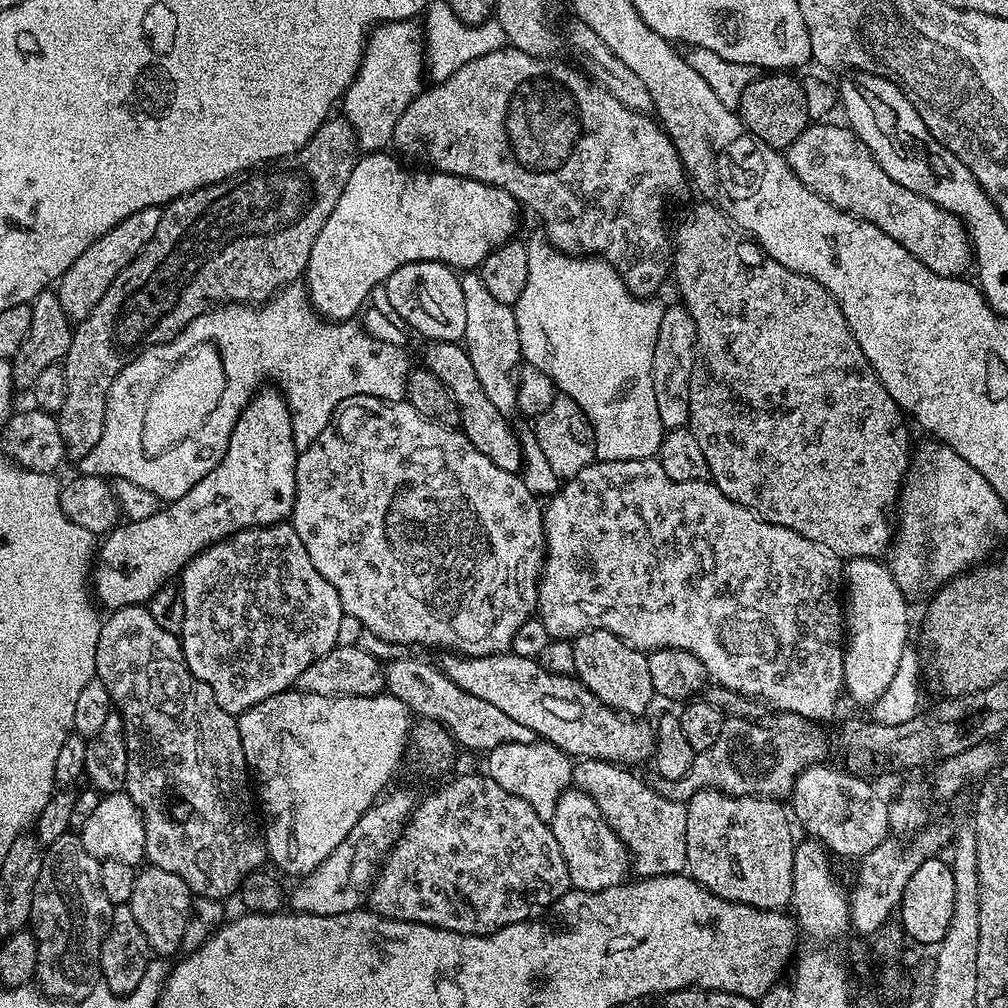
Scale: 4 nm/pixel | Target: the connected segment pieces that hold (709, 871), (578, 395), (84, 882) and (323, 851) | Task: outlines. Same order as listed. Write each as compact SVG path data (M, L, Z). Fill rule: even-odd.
M712 788L696 792L686 802L687 875L723 900L769 910L787 909L792 903L796 844L792 840L794 824L789 809L780 804L783 803L776 798L728 796Z
M537 234L533 240L527 241L526 250L526 288L514 305L516 321L518 322L518 342L521 357L527 363L533 364L542 374L546 374L556 384L557 393L574 398L580 409L586 414L590 426L594 430L596 443L596 460L610 462L630 462L631 460L650 460L660 451L660 443L665 434L664 424L658 418L658 402L654 402L654 382L652 381L652 363L654 362L654 342L658 342L658 326L662 323L665 305L659 304L656 298L637 298L622 282L622 278L609 266L605 260L591 256L568 256L559 252L543 235Z
M69 830L47 845L38 882L34 882L30 921L30 931L38 942L34 980L45 997L84 1000L101 987L100 951L113 907L102 890L100 861L87 852L75 831Z
M289 690L279 692L258 702L258 706L250 706L250 710L246 710L236 717L236 725L238 726L238 734L242 738L242 754L246 758L249 769L254 773L255 783L256 780L260 783L258 800L259 803L260 800L264 803L262 835L264 845L268 848L268 860L271 863L276 863L275 867L285 877L288 875L292 876L291 878L299 878L305 876L307 872L315 870L322 862L326 862L326 858L330 858L334 846L338 846L338 842L342 842L342 838L346 838L346 834L350 834L350 830L354 830L354 822L358 822L361 814L381 799L382 793L389 787L389 785L387 786L388 779L395 774L396 767L399 766L400 759L404 756L404 748L406 752L409 747L410 733L414 727L414 716L401 700L387 694L379 696L323 696L322 694Z

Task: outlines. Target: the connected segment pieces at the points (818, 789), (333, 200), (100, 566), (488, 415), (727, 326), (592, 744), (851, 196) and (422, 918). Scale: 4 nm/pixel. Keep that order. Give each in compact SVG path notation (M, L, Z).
M818 763L810 768L805 768L804 772L794 782L790 793L790 812L795 823L805 828L807 835L813 840L819 840L833 857L853 856L859 858L870 854L874 846L878 846L884 840L889 839L890 829L888 827L888 806L889 801L883 800L870 785L865 777L860 774L853 774L843 767L826 768L827 765Z
M329 118L314 134L314 138L310 138L310 142L306 146L302 146L302 150L284 156L281 160L274 160L263 166L250 168L246 172L239 172L237 176L231 176L217 184L187 192L178 199L171 200L169 204L163 205L158 230L154 230L154 238L150 238L150 242L146 242L144 249L116 275L114 282L110 282L110 290L106 290L106 294L102 294L102 302L98 302L94 306L94 310L90 310L86 319L79 321L72 329L72 342L62 357L62 367L66 374L66 402L62 402L62 410L56 416L58 426L62 430L66 456L69 461L79 462L86 454L90 454L90 450L94 450L94 446L98 446L98 438L102 438L102 426L106 418L106 398L110 394L110 386L114 382L114 378L118 378L118 374L124 369L130 356L130 352L124 348L143 350L152 348L155 344L166 344L177 336L191 320L217 306L233 302L259 306L264 301L272 299L280 289L288 287L289 284L297 283L307 273L310 250L314 250L314 238L318 238L318 230L322 230L322 226L326 226L326 218L330 218L334 206L338 206L338 198L342 198L342 190L346 190L346 182L350 182L350 174L354 170L357 159L358 145L352 124L343 118Z
M275 386L261 387L246 410L242 410L234 426L234 434L230 434L230 446L226 446L222 462L218 462L218 466L214 466L214 470L210 470L210 474L198 482L198 486L190 486L186 494L165 503L157 512L150 514L150 518L121 523L103 537L104 545L101 548L99 545L90 573L90 588L95 599L97 596L108 610L124 608L127 604L147 605L163 584L179 577L186 565L210 545L227 540L247 528L285 523L291 517L296 497L297 455L292 415L284 400L284 393Z
M437 340L427 346L429 348L424 352L423 367L430 369L454 398L460 415L460 431L466 434L466 438L470 438L470 442L474 442L474 450L482 450L482 454L486 454L486 458L490 458L494 466L507 472L519 473L524 464L524 456L520 453L520 440L504 421L507 420L505 413L500 412L498 406L490 402L490 398L486 398L486 390L482 390L482 382L478 382L474 374L474 366L467 351L459 343L446 340Z
M707 202L699 203L676 224L670 276L673 281L676 279L676 288L680 291L679 303L692 315L696 327L696 349L688 387L686 427L694 434L694 439L698 441L698 447L706 458L711 483L716 484L718 490L726 494L726 498L741 504L743 508L749 508L763 520L800 532L802 538L810 538L810 542L826 546L835 556L845 561L883 557L883 552L885 555L889 551L894 540L894 524L893 521L892 524L888 521L888 511L897 507L900 489L910 467L908 428L904 425L904 413L900 411L894 398L890 398L886 386L882 386L866 354L862 354L862 346L858 346L833 296L814 278L803 276L794 270L786 270L786 266L774 262L774 258L766 255L755 240L741 232L721 208Z
M445 651L441 660L438 660L438 667L440 671L445 672L450 678L450 682L454 682L458 686L462 686L462 690L466 690L466 694L475 694L478 698L484 699L486 702L492 703L495 708L502 710L502 714L514 718L514 722L522 722L522 726L527 726L529 730L534 730L534 734L541 741L548 741L554 746L558 747L571 758L583 758L586 760L611 760L619 765L636 766L632 764L640 764L643 760L651 761L656 751L656 734L651 723L647 724L647 719L633 718L624 715L623 712L615 712L610 706L606 706L600 699L598 699L593 692L582 681L576 679L575 675L568 674L563 676L562 673L556 672L560 670L553 670L551 667L545 666L539 659L530 656L514 656L511 654L501 654L498 656L460 656L457 652Z
M812 122L808 127L794 138L794 142L786 149L786 159L792 173L798 177L814 194L818 194L826 202L830 202L835 208L841 208L843 212L848 212L851 216L857 216L859 220L870 222L878 226L894 242L906 246L929 270L939 276L963 277L967 268L971 269L974 264L974 253L972 250L972 241L968 239L968 229L964 223L952 212L942 210L930 198L922 198L922 194L914 194L914 190L906 190L906 186L898 186L882 166L870 154L870 150L851 128L840 124L828 124L832 122Z
M489 775L460 776L457 780L442 785L426 800L421 799L417 803L412 813L412 819L405 824L400 839L396 841L391 852L384 857L384 863L381 864L375 880L372 881L370 908L379 916L385 916L391 920L418 922L467 936L486 936L490 932L502 930L506 926L514 926L523 920L533 919L537 914L551 908L552 904L558 902L558 898L565 896L571 888L570 874L566 870L566 858L562 858L562 849L558 847L558 838L554 838L551 823L540 818L534 812L534 807L524 801L522 797L508 793L502 786L498 786L498 783L494 782Z

